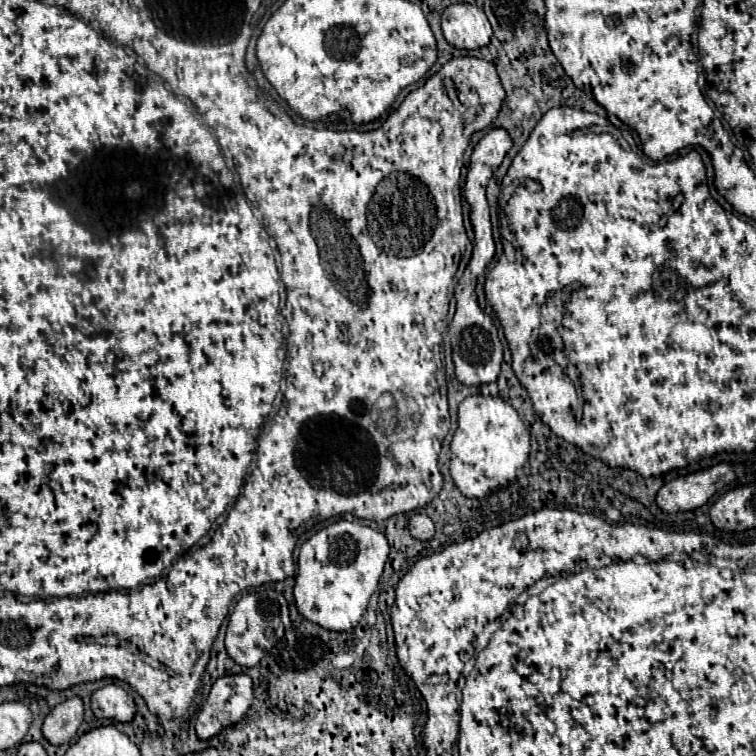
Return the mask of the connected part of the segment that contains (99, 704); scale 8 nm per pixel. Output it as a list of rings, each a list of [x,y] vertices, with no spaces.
[[[107,685],[93,693],[91,711],[97,719],[115,719],[127,723],[135,717],[135,703],[119,685]]]

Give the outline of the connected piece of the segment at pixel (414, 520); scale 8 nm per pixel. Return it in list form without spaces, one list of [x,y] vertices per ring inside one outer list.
[[[413,515],[409,521],[409,533],[419,541],[429,541],[435,535],[435,525],[427,515]]]

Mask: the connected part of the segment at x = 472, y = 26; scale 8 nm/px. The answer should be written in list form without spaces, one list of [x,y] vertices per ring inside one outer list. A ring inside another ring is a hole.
[[[455,3],[449,5],[441,19],[445,39],[457,49],[481,49],[489,43],[493,31],[491,25],[477,5]]]

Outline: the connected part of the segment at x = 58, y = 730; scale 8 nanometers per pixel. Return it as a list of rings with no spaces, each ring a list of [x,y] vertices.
[[[81,697],[67,699],[59,703],[43,723],[43,737],[51,745],[63,745],[69,743],[71,737],[75,737],[79,725],[83,723],[83,701]]]

